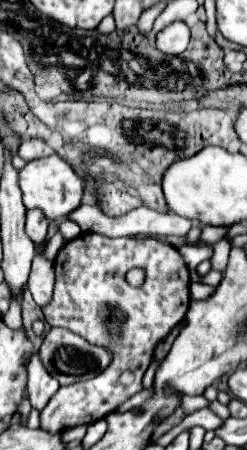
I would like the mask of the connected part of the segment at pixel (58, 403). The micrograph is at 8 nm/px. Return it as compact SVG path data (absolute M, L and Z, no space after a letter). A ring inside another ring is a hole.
M82 234L76 240L66 242L66 246L58 252L54 260L56 270L56 286L54 298L44 308L46 322L50 326L64 326L78 336L88 336L90 340L100 340L100 344L112 348L116 352L112 366L108 366L94 380L76 382L70 386L60 386L60 390L50 398L46 408L40 412L40 428L44 432L60 432L80 424L92 424L110 412L116 412L120 404L128 398L144 390L142 378L154 358L154 348L158 348L158 340L164 340L186 316L190 302L190 276L188 268L182 262L182 256L176 248L158 242L158 240L134 240L134 238L106 238L100 234ZM130 268L144 268L146 280L140 288L132 288L126 284L124 274Z

